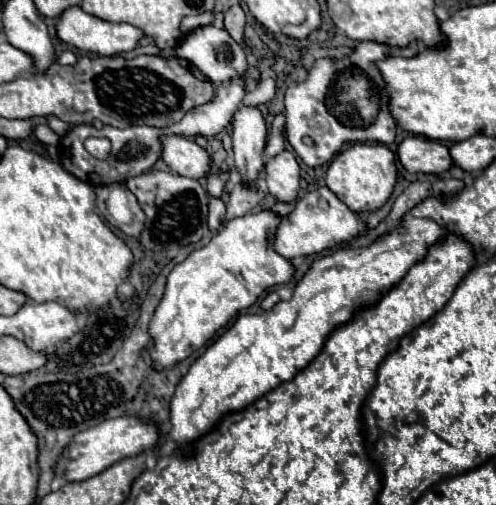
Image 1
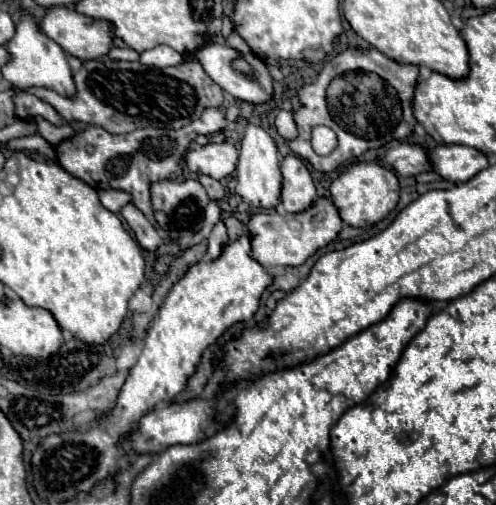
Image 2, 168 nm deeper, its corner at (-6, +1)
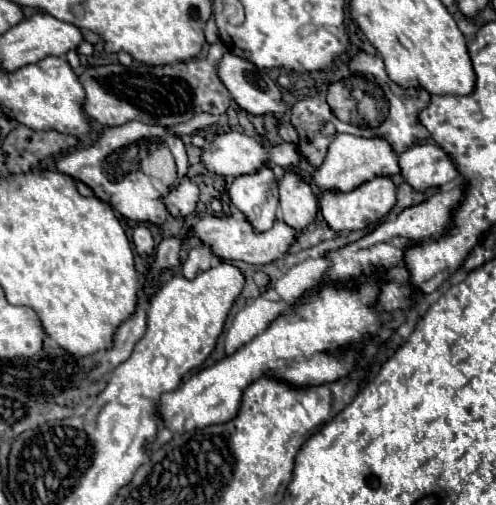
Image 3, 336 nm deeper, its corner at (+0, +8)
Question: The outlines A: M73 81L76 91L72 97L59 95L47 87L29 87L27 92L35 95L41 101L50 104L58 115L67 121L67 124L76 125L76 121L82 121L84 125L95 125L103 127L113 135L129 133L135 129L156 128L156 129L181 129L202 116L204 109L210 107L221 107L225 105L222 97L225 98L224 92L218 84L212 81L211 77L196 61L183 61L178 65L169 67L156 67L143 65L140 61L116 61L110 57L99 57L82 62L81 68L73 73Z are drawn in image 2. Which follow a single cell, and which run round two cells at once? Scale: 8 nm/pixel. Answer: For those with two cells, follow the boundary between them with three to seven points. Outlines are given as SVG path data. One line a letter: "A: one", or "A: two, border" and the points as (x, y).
A: one

